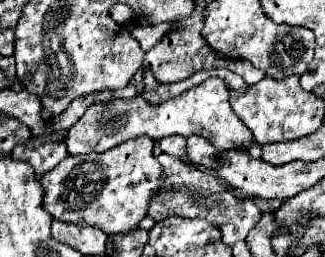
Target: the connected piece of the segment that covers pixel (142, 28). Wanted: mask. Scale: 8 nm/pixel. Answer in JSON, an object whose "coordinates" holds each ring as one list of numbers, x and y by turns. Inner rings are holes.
{"coordinates":[[162,23,162,25,128,25,128,31,142,43,144,51,150,51,166,33,168,29,172,29,172,23]]}

